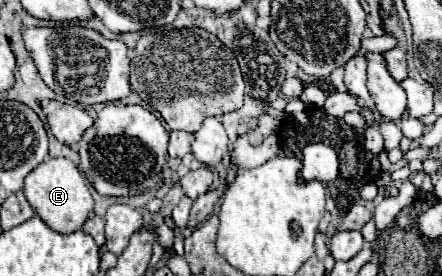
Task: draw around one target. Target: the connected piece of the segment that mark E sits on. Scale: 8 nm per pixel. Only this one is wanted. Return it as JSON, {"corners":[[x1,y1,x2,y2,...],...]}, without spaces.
{"corners":[[66,157,44,159,44,163,40,163,40,167,36,167,36,171,32,171,32,175,28,175,28,179,24,181,24,195,36,215,58,233,72,233,82,229,84,221,88,219,94,207,84,177,80,175,78,167]]}

